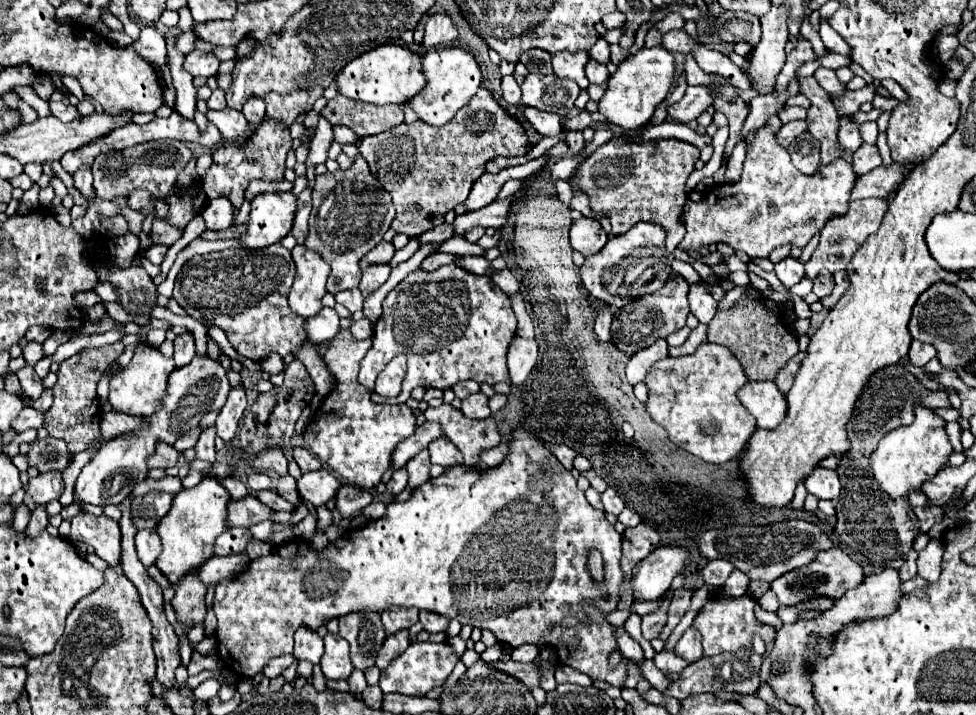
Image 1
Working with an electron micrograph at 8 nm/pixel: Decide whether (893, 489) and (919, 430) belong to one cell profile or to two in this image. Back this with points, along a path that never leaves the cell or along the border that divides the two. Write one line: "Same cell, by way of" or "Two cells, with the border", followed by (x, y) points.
Same cell, by way of (906, 458)

